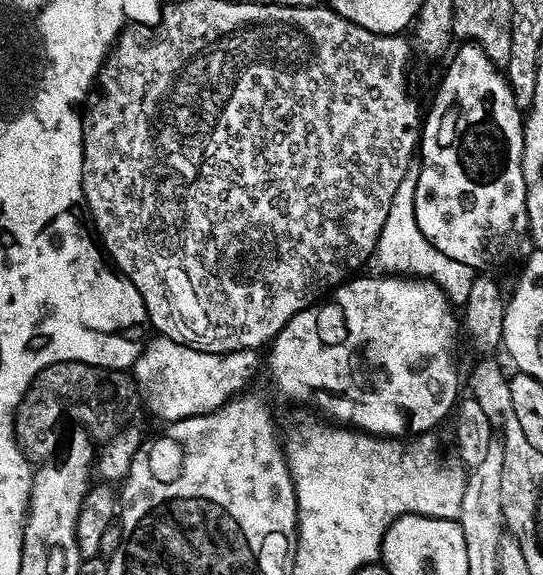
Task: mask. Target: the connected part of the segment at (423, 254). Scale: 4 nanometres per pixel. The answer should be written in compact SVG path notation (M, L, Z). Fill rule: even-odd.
M409 168L402 184L398 184L398 192L394 192L394 200L390 204L390 216L386 216L386 224L382 224L382 232L378 236L374 262L384 269L381 271L392 276L415 276L417 279L431 280L443 288L449 302L462 304L466 296L470 296L474 271L471 266L458 264L458 260L450 260L446 252L434 248L434 244L422 236L414 216L414 192L419 175L419 169Z

